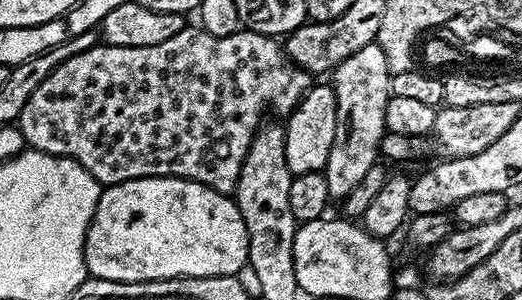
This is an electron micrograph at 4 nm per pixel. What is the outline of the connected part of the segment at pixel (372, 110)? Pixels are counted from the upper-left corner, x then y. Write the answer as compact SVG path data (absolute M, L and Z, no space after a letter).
M377 44L353 52L333 72L333 85L337 96L337 136L333 136L333 148L329 148L329 160L321 173L329 184L332 200L342 200L365 180L369 168L380 161L379 145L387 125L385 108L391 96L391 69L385 60L385 52Z

